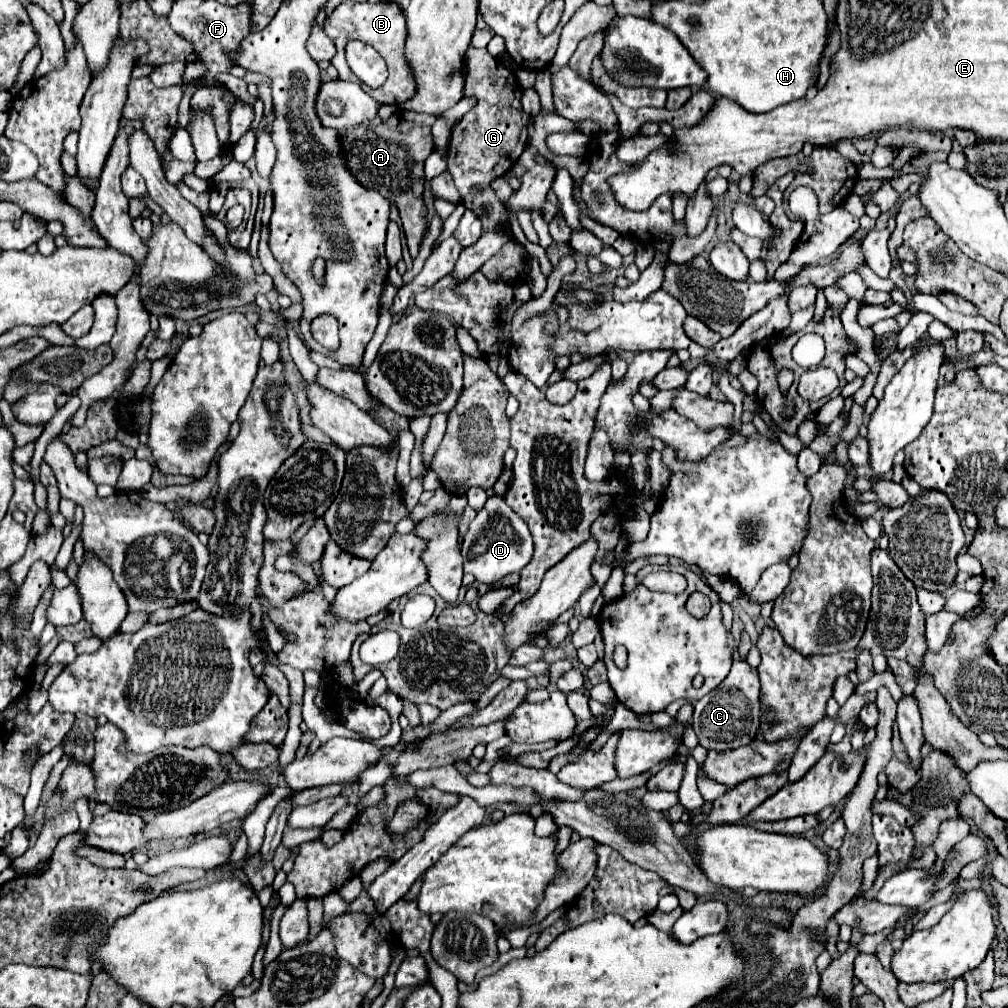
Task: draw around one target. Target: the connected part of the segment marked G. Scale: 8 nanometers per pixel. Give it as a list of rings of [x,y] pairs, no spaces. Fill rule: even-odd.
[[[469,48],[465,56],[465,66],[465,96],[475,96],[477,106],[473,106],[473,110],[465,114],[463,120],[451,130],[451,142],[447,148],[447,172],[453,176],[453,182],[461,192],[465,208],[471,208],[471,212],[483,210],[483,206],[489,208],[489,214],[481,218],[481,224],[483,230],[491,230],[499,228],[499,224],[507,220],[505,206],[495,192],[489,192],[491,182],[507,174],[523,154],[528,145],[527,124],[531,117],[521,110],[521,102],[517,100],[519,84],[513,72],[501,60],[493,58],[487,50]],[[503,160],[509,160],[511,164],[501,164]],[[473,186],[481,186],[481,190],[485,192],[471,194]]]

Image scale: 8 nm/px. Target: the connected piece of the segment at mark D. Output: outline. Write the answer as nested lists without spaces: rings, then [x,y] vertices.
[[[501,496],[487,498],[481,512],[477,512],[467,536],[463,536],[465,572],[471,572],[479,582],[493,584],[511,572],[519,572],[533,556],[533,538],[525,520],[515,514]]]

